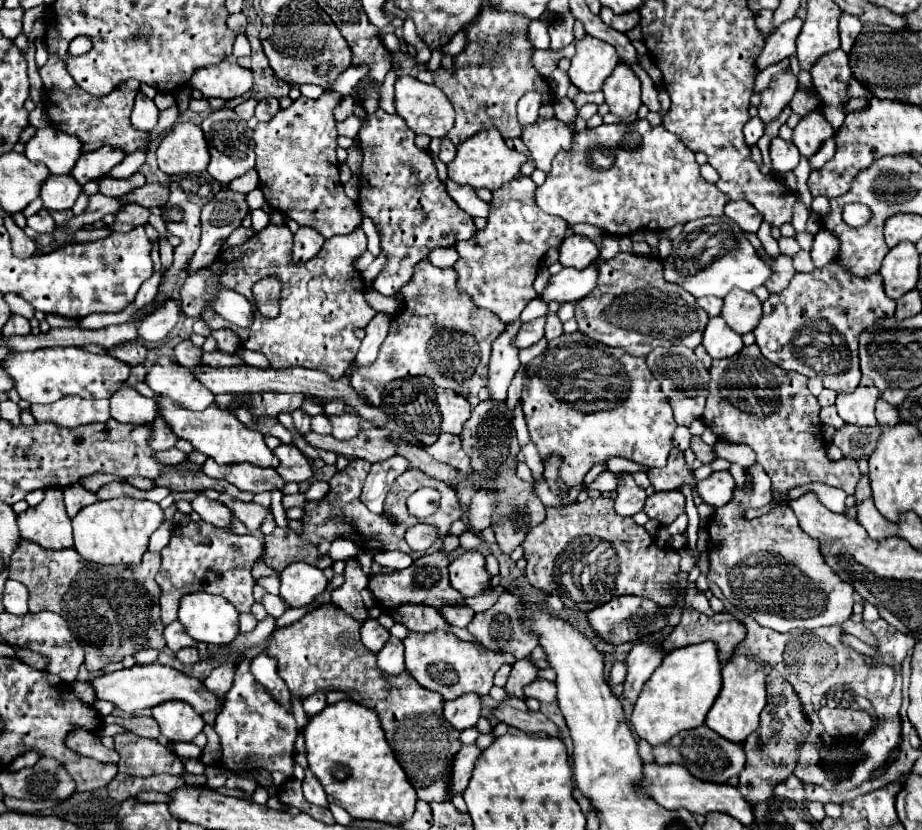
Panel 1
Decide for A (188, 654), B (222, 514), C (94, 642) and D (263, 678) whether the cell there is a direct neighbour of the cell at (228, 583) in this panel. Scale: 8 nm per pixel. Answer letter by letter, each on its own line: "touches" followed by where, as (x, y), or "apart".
A: apart
B: touches (215, 525)
C: touches (160, 589)
D: apart

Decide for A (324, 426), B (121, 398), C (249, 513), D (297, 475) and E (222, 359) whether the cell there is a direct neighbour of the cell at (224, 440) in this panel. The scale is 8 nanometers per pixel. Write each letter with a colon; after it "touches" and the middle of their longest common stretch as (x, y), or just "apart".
A: apart
B: touches (156, 407)
C: apart
D: touches (276, 458)
E: apart

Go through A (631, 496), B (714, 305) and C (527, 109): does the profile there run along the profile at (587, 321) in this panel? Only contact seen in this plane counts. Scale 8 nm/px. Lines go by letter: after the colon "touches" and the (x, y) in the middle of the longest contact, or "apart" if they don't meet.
A: apart
B: touches (701, 308)
C: apart

